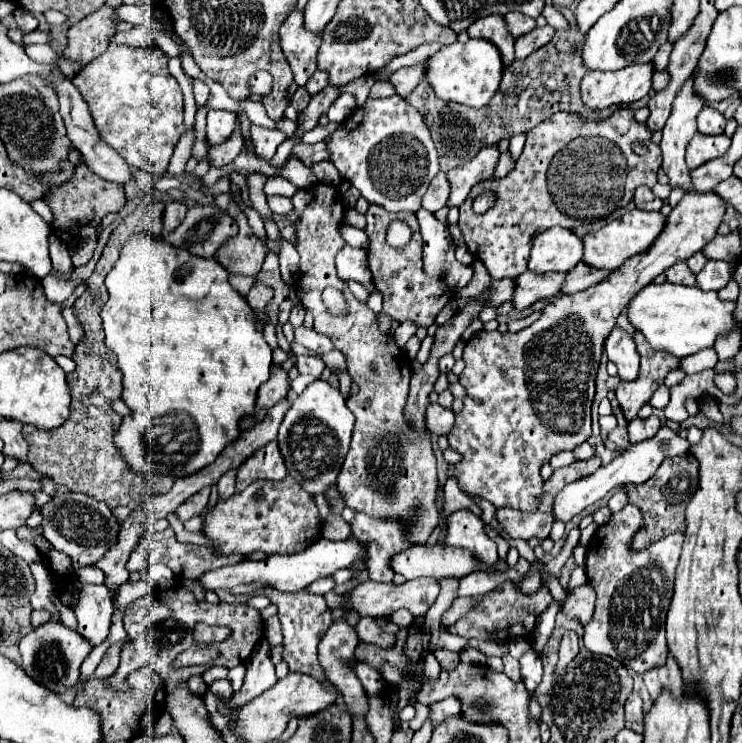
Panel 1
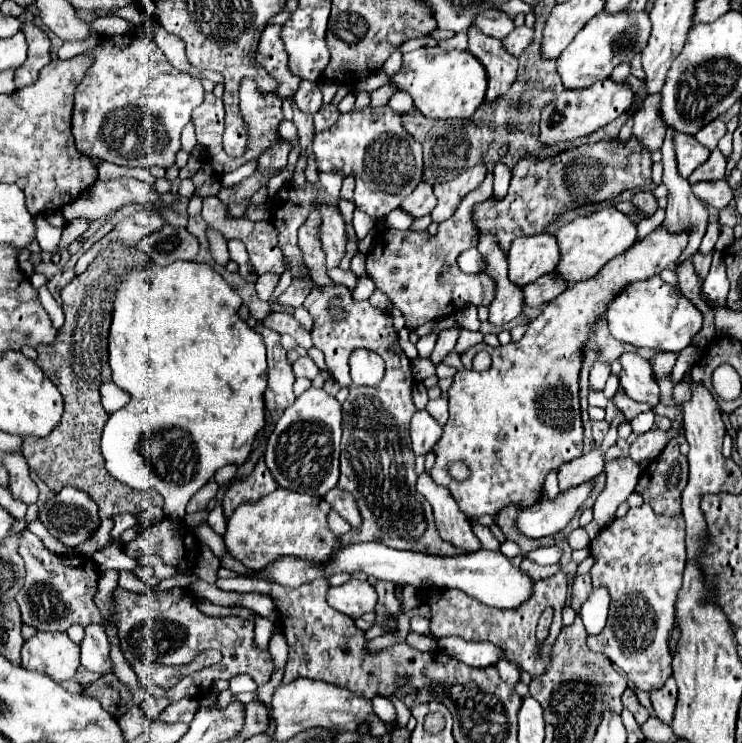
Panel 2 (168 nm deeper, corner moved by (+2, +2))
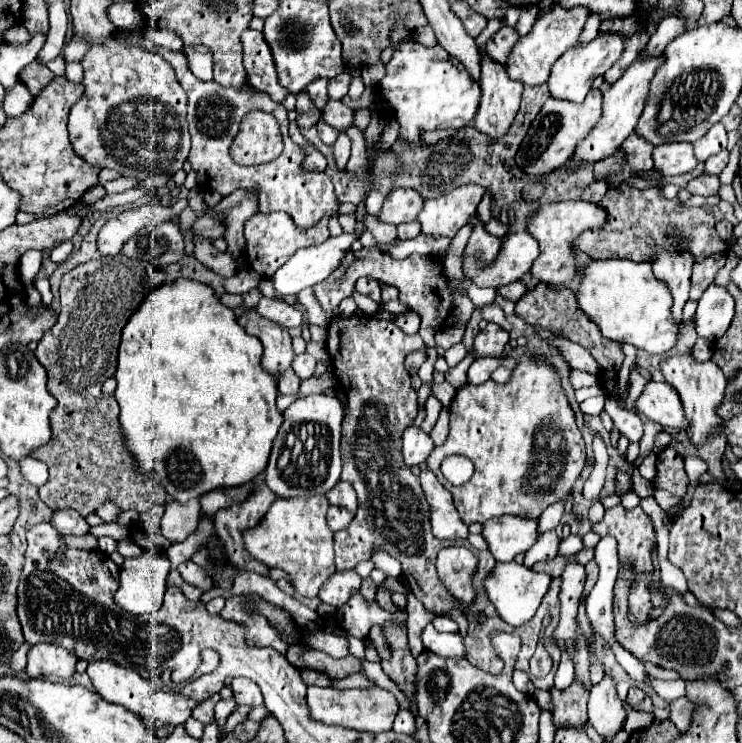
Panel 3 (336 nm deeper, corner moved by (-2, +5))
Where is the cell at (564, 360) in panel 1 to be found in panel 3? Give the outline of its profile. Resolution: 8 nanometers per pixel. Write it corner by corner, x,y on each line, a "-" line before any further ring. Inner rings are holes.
528,354
518,362
512,380
508,384
496,384
492,380
480,386
466,384
456,392
448,412
450,412
450,436
444,442
444,446
432,450
432,454
426,458
426,466
438,476
440,484
452,494
454,506
462,522
468,526
476,522
484,523
488,518
502,514
536,520
550,504
570,494
576,478
584,468
586,462
584,440
576,426
574,412
570,410
570,404
562,394
558,374
552,366
544,364
542,360
534,360
-
450,454
466,456
468,460
474,462
474,474
470,482
462,486
454,486
442,476
440,462

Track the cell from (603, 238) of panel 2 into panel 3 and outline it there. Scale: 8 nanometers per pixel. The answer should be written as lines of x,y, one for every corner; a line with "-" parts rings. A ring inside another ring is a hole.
570,200
570,202
552,202
544,204
538,210
534,210
528,218
526,230
530,236
534,236
540,244
540,258
530,268
530,274
544,284
560,286
576,276
576,258
572,242
576,236
580,236
588,228
600,228
606,224
606,212
592,202
584,200

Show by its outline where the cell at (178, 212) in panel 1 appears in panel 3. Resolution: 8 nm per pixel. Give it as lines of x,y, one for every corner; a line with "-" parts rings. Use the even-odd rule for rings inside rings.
144,204
142,208
134,208
122,214
112,216
100,230
98,234
98,250
104,256
116,256
120,254
124,242
128,238
132,238
140,228
152,224
160,224
166,222
168,218
168,210
166,206
156,206
156,204

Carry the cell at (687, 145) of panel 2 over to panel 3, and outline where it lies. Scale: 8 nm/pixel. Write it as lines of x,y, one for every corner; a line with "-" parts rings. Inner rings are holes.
662,144
654,150
654,170
662,176
676,176
690,172
698,160
694,158
692,144

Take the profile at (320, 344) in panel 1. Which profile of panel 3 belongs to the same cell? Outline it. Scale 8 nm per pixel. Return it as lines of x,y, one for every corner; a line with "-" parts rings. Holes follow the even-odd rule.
262,298
262,300
258,302
256,310
258,310
262,316
278,322
278,324
284,326
284,328
294,328
294,326
300,326
300,324
302,324
302,312
300,312
298,308
282,302
282,300

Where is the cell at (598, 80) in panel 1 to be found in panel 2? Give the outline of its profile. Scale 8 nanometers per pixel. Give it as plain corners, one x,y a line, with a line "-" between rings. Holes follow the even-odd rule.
612,79
596,81
594,85
590,85
590,89
562,91
558,95
558,99
552,101
550,105
546,105
546,109
542,111
542,119
540,119
542,141
556,143
556,141
568,141
568,139
588,135
588,133
612,123
616,117
620,117
624,111
628,111
632,101
634,101
632,87
628,83
612,81

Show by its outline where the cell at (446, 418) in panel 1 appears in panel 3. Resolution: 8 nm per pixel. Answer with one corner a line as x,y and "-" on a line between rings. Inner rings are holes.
410,426
404,430
402,456
404,456
404,462
408,468
422,464
428,458
428,454
432,452
432,448
434,448
434,444
432,444
430,436
424,434
418,426

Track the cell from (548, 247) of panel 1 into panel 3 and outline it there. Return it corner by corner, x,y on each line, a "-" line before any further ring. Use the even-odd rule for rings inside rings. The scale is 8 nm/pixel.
516,232
504,238
498,258
488,266
478,266
476,256
464,256
462,272
478,288
500,288
526,274
538,254
538,242
526,232

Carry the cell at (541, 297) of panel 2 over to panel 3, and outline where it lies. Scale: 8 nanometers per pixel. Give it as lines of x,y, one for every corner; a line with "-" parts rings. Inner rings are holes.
514,282
514,284
506,284
506,286
498,288
498,294
512,302
518,302
518,298
524,296
524,292
526,292
526,286
522,282

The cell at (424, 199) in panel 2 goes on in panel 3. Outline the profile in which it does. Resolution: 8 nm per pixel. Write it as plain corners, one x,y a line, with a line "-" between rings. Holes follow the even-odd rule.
398,188
392,190
386,196
386,204
382,204
382,210
376,214
376,218
384,224
402,224
416,220
418,212
422,210
422,198
412,188

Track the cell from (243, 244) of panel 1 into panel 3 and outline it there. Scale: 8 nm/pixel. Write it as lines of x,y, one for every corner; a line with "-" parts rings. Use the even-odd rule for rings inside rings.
258,212
250,220
246,220
246,224
244,224
246,260
254,272
258,272
264,278
272,278
272,274
282,264
286,264
286,260
296,250
308,248
314,244
322,244
324,240
328,240
328,236
330,236
328,218
322,218
322,222
318,222
318,226
312,226
310,230
298,230
298,226
294,226
294,220
286,212
272,212
272,214

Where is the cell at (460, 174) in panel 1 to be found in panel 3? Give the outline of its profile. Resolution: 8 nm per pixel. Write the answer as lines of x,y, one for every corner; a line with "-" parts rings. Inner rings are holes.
466,184
444,196
428,200
416,218
420,222
420,232
432,238
454,238
476,212
482,196
484,190
480,186

